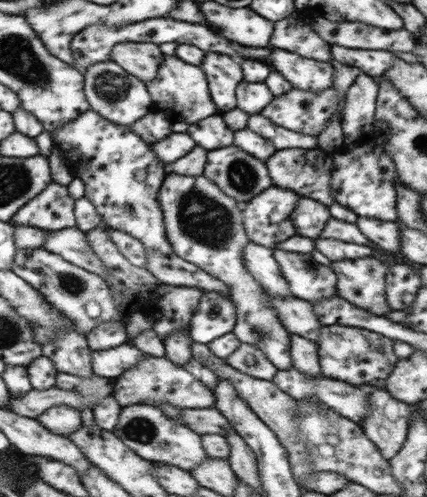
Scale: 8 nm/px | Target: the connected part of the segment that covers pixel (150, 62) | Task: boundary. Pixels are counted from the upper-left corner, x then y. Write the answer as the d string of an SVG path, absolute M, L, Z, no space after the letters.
M120 43L111 54L112 61L145 83L156 78L164 57L160 48L152 43Z

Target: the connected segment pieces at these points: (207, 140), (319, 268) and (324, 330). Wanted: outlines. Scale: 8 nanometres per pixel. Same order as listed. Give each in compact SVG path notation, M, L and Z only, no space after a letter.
M210 116L206 120L192 124L188 128L188 134L196 140L198 146L206 150L234 144L234 132L228 126L224 126L224 120L220 116Z
M274 248L273 257L278 267L282 268L282 277L296 298L315 303L338 295L334 270L316 262L311 254Z
M333 324L320 327L317 353L322 375L354 386L383 384L399 361L392 349L391 338L350 325Z

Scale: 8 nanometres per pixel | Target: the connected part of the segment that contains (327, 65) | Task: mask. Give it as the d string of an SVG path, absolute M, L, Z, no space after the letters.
M274 48L272 68L300 90L322 92L332 86L334 69L330 62L314 62L311 58L302 58L294 52Z

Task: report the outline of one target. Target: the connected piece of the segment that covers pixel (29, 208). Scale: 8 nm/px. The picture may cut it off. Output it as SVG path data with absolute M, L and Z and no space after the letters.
M52 182L34 200L24 204L11 225L33 226L47 231L75 226L75 200L68 189Z

